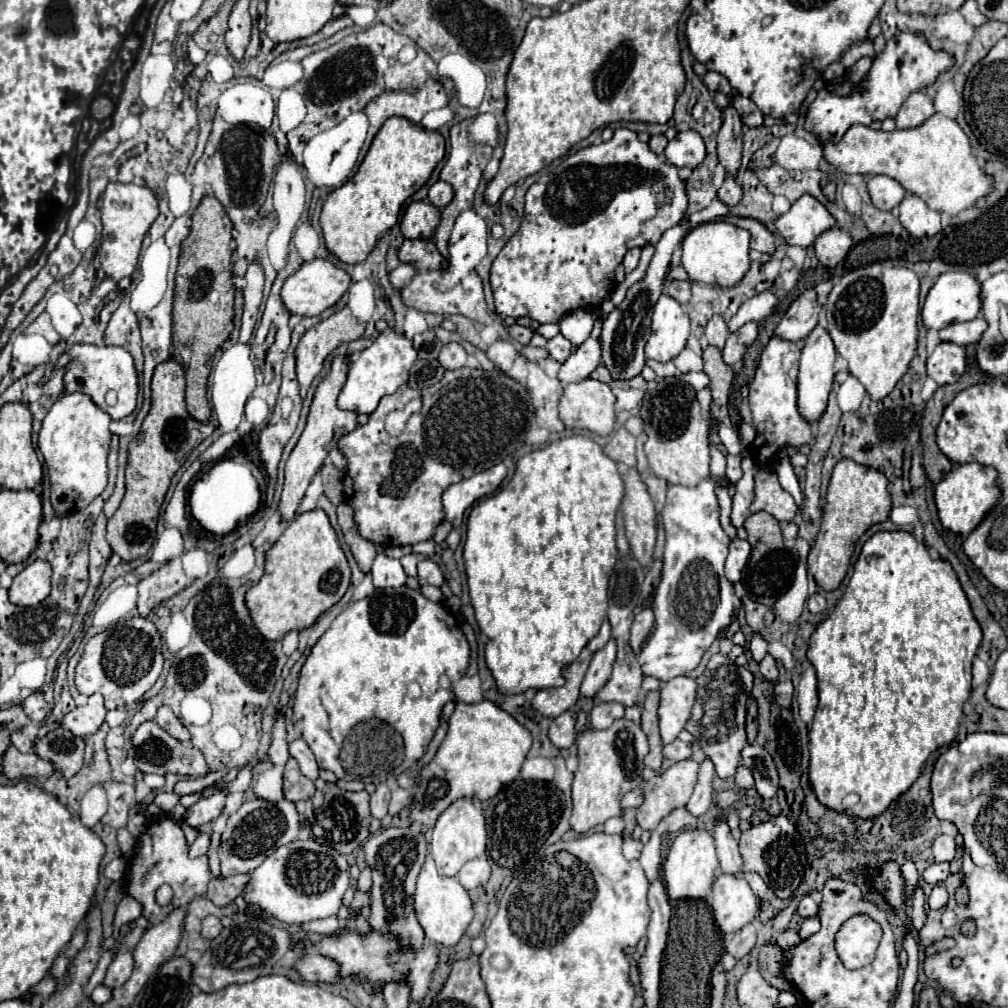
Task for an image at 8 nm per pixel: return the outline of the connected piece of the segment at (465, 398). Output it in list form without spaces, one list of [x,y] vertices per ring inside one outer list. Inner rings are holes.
[[[459,368],[445,372],[443,380],[435,386],[423,388],[415,392],[409,386],[399,388],[395,394],[385,396],[377,410],[369,416],[369,422],[365,426],[357,426],[351,434],[343,436],[339,440],[339,450],[345,454],[349,466],[345,474],[345,502],[353,506],[355,510],[355,524],[363,538],[371,540],[373,544],[393,544],[393,546],[413,546],[417,542],[425,542],[433,536],[435,528],[443,522],[445,510],[441,504],[441,496],[449,484],[457,484],[477,472],[483,472],[491,468],[493,464],[505,462],[515,454],[517,448],[525,444],[525,436],[531,428],[533,420],[533,402],[523,384],[517,380],[499,374],[499,372],[487,372],[483,368]],[[415,396],[423,400],[423,408],[429,408],[429,412],[415,412],[407,428],[401,436],[391,438],[387,436],[383,428],[383,420],[391,410],[403,408],[407,402],[411,402]]]

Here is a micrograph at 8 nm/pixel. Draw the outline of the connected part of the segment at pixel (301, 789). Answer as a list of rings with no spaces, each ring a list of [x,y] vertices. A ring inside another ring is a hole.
[[[289,758],[287,766],[285,766],[285,776],[283,776],[283,792],[285,792],[285,798],[291,800],[291,802],[297,802],[297,800],[309,800],[313,798],[315,794],[315,786],[313,782],[301,774],[299,770],[299,764]]]

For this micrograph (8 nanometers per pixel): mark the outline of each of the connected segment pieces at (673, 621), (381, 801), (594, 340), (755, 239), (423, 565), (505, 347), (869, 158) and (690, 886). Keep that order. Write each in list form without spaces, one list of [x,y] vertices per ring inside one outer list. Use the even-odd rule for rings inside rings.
[[[707,478],[695,488],[669,486],[667,504],[661,512],[665,528],[665,556],[661,580],[653,594],[655,630],[641,648],[639,664],[645,676],[669,682],[695,670],[717,634],[733,622],[741,600],[725,578],[729,536],[719,524],[715,480]]]
[[[379,784],[377,790],[371,794],[371,816],[381,820],[387,814],[387,804],[389,804],[389,788],[387,784]]]
[[[601,318],[595,320],[591,336],[577,348],[575,354],[569,356],[569,360],[565,360],[565,364],[561,364],[559,380],[563,384],[581,382],[583,378],[589,378],[591,372],[601,364],[601,346],[599,346],[601,322],[603,322]]]
[[[725,216],[723,218],[725,222],[731,222],[731,224],[737,224],[739,228],[747,228],[751,232],[751,248],[753,250],[759,250],[759,252],[769,252],[773,254],[775,252],[775,244],[773,244],[773,234],[757,220],[753,218],[737,218],[737,216]]]
[[[425,558],[417,564],[417,570],[419,570],[419,582],[425,586],[425,584],[431,584],[431,586],[441,586],[445,582],[443,578],[443,572],[439,568],[439,564],[431,558]]]
[[[497,340],[497,342],[493,342],[493,344],[487,348],[487,358],[489,358],[495,366],[499,366],[503,372],[509,372],[509,370],[511,370],[517,354],[519,354],[519,352],[517,352],[515,344],[505,342],[505,340]]]
[[[933,114],[911,130],[883,132],[855,124],[839,144],[825,144],[823,154],[829,164],[845,174],[885,174],[897,180],[907,192],[925,200],[929,208],[951,216],[971,208],[979,198],[993,192],[993,176],[977,164],[967,134],[955,120],[943,114]]]
[[[685,830],[681,832],[671,850],[669,856],[663,864],[663,878],[665,878],[665,886],[667,886],[667,894],[671,900],[705,900],[707,892],[713,886],[715,874],[719,870],[719,860],[717,860],[717,852],[715,852],[715,844],[713,844],[713,836],[707,830]]]

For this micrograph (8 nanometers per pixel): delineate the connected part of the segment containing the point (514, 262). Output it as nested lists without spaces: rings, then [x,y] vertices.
[[[619,128],[615,130],[613,138],[609,142],[601,142],[597,146],[589,146],[583,150],[577,150],[575,154],[569,154],[551,174],[543,176],[539,182],[535,182],[525,196],[525,218],[521,222],[519,232],[505,244],[505,248],[499,252],[499,256],[495,258],[493,266],[491,266],[491,288],[493,288],[493,296],[495,296],[495,308],[499,318],[533,318],[539,324],[545,322],[559,322],[563,318],[563,314],[583,308],[583,310],[593,310],[597,308],[613,290],[615,290],[615,268],[621,264],[623,256],[627,254],[629,248],[635,246],[647,246],[647,244],[657,244],[657,240],[663,236],[663,232],[671,226],[675,226],[677,222],[681,222],[681,218],[685,216],[687,210],[687,192],[685,192],[685,182],[679,178],[679,168],[669,164],[667,160],[659,158],[649,144],[641,142],[637,138],[635,132],[627,130],[627,128]]]

